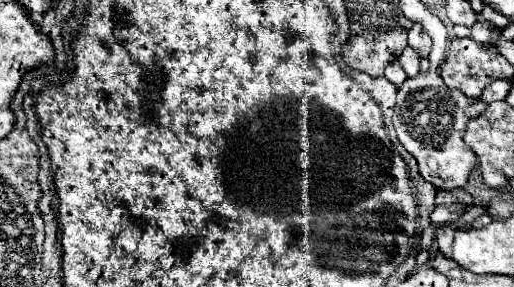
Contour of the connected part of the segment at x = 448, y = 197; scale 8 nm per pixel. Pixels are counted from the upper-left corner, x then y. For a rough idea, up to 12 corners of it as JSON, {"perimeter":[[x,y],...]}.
{"perimeter":[[463,189],[439,191],[435,203],[473,205],[473,197]]}

